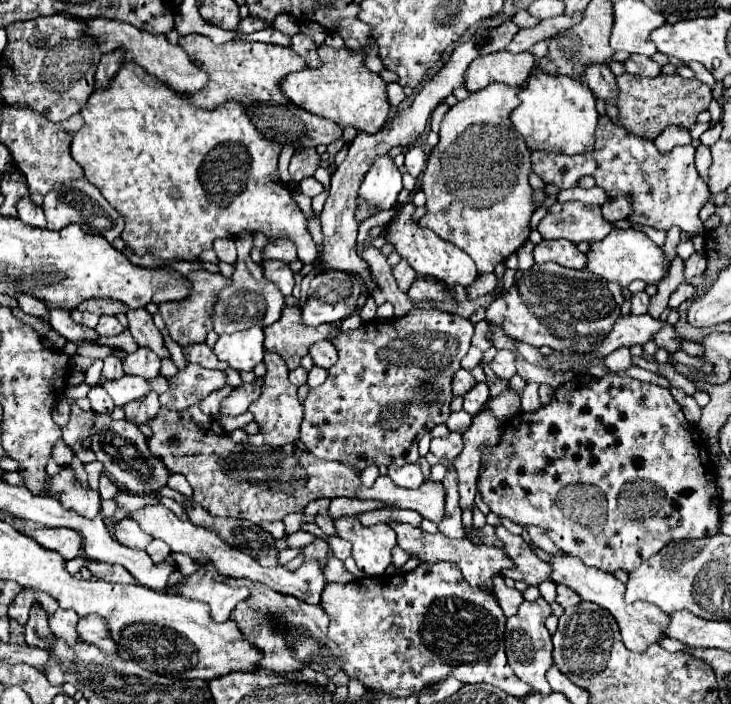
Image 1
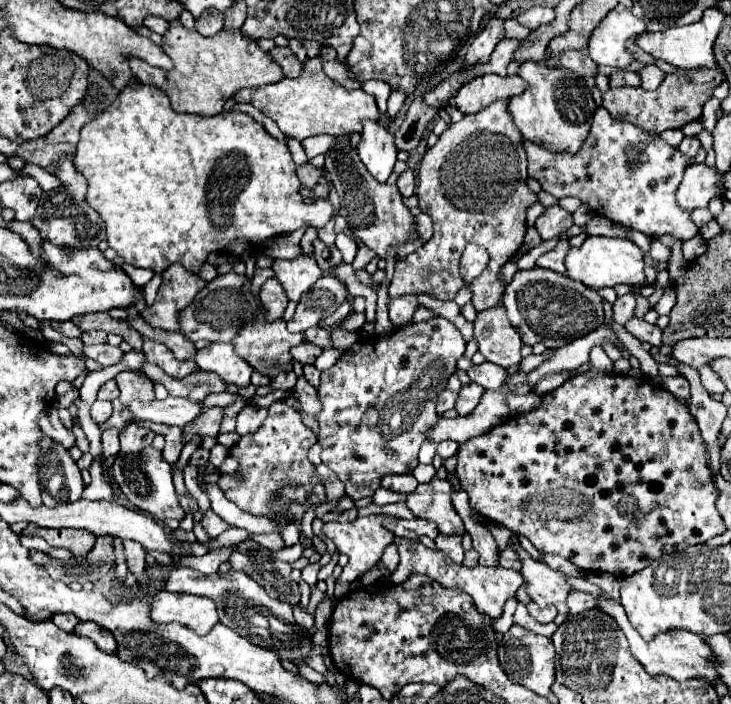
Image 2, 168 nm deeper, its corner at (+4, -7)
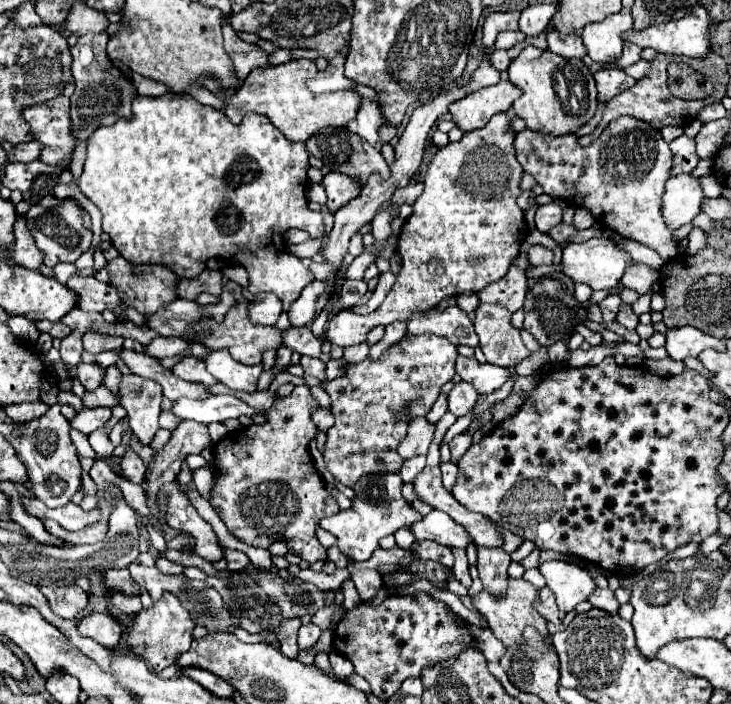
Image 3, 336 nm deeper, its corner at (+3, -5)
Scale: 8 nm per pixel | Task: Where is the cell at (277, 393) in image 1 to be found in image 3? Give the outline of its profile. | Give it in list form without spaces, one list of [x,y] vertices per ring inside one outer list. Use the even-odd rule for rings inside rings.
[[[306,385],[296,386],[284,399],[276,399],[270,411],[266,413],[268,421],[264,425],[250,425],[246,431],[236,431],[230,435],[230,445],[226,437],[214,445],[214,483],[212,483],[212,505],[220,509],[220,517],[226,523],[228,531],[236,535],[242,543],[268,549],[274,541],[284,539],[288,549],[308,563],[318,559],[326,561],[326,549],[316,539],[316,523],[328,513],[338,513],[340,507],[330,491],[326,491],[324,479],[318,475],[312,455],[308,451],[310,441],[316,431],[310,411],[316,407],[314,397]]]

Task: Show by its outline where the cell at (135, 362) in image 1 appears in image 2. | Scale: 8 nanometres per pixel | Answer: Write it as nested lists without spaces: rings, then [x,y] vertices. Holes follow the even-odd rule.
[[[123,371],[123,373],[117,373],[115,377],[115,383],[119,387],[119,401],[129,409],[129,403],[133,399],[141,399],[143,403],[149,403],[155,399],[155,393],[153,393],[153,381],[145,375],[137,375],[133,371]]]

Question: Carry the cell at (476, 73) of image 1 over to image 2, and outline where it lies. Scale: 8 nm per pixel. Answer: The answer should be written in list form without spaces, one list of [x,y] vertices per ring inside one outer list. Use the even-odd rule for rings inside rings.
[[[483,75],[473,81],[469,81],[457,95],[455,95],[455,107],[463,115],[479,113],[481,109],[489,107],[495,99],[511,99],[515,95],[521,95],[525,91],[527,83],[513,75],[513,77],[499,77],[499,75]]]

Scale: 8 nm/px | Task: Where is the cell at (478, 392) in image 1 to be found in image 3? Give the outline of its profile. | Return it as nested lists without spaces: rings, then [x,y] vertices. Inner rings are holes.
[[[462,381],[454,385],[454,389],[448,393],[448,411],[452,411],[456,417],[462,417],[474,409],[476,401],[478,401],[478,393],[474,393],[474,387]]]

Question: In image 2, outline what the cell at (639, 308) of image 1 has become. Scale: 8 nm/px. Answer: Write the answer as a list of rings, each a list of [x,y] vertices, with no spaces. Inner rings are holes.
[[[627,293],[623,297],[617,297],[617,301],[613,303],[613,321],[625,325],[629,317],[633,317],[635,311],[635,295]]]

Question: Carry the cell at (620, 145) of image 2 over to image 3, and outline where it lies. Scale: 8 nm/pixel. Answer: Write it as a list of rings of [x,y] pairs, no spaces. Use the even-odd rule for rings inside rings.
[[[618,117],[590,147],[580,147],[576,135],[552,137],[524,129],[516,133],[514,149],[524,173],[530,173],[546,195],[588,209],[600,225],[604,223],[624,237],[648,245],[664,261],[670,261],[680,253],[680,241],[674,237],[676,231],[668,229],[660,211],[674,155],[660,131],[646,121]]]

